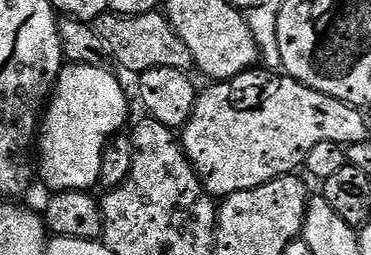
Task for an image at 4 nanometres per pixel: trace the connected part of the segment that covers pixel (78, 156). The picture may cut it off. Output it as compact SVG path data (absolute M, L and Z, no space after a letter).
M64 64L37 137L37 173L55 193L94 190L103 173L107 140L127 121L127 93L103 65Z

